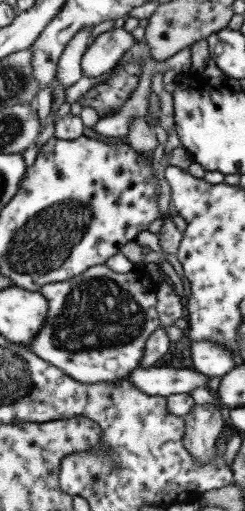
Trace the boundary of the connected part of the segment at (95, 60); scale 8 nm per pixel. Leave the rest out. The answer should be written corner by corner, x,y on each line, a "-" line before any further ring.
113,27
97,35
81,57
82,75
85,78
95,78
109,73
133,43
135,38
122,27

